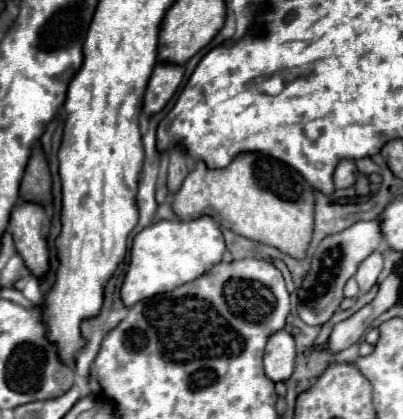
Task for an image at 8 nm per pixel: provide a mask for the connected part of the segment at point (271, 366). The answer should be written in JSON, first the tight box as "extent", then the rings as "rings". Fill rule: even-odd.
{"extent":[265,331,295,381],"rings":[[[277,331],[265,347],[265,375],[273,381],[287,381],[295,369],[295,341],[287,331]]]}

